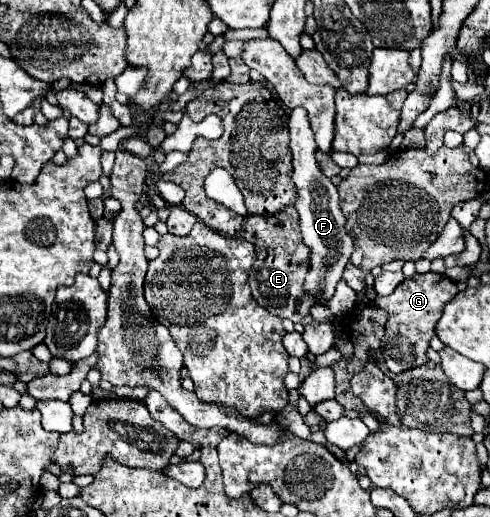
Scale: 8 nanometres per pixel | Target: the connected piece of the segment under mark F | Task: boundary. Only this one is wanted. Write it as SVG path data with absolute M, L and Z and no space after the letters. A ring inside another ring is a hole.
M297 106L291 112L289 118L289 132L291 132L291 150L293 150L293 182L297 186L297 202L295 208L301 218L301 234L305 244L311 248L311 270L305 278L305 290L315 294L321 300L329 300L335 292L337 282L343 276L345 264L351 258L353 252L353 240L349 232L345 230L345 216L341 214L339 208L339 194L333 182L321 174L317 162L315 162L315 152L317 144L309 126L307 110L303 106Z

